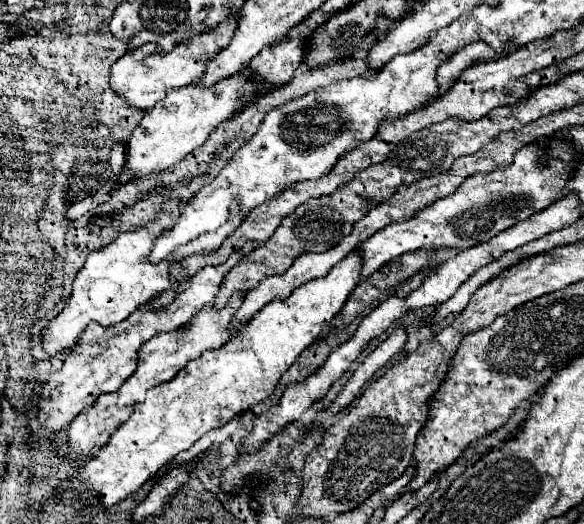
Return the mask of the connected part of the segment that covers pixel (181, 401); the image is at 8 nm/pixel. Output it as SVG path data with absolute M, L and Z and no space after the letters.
M352 251L326 277L296 287L288 299L268 303L236 339L218 349L218 357L214 351L206 351L198 361L188 361L172 381L148 389L146 401L134 407L130 419L110 435L108 445L82 465L80 475L100 493L102 503L114 503L114 497L128 497L138 491L164 467L164 457L172 461L208 431L226 425L232 417L270 397L298 355L332 327L348 295L360 283L360 267L362 257Z

